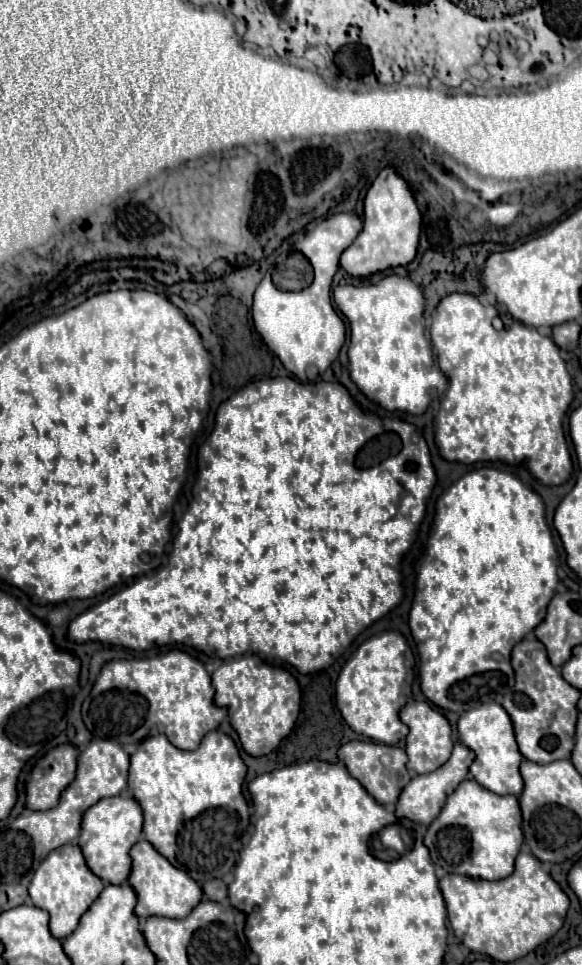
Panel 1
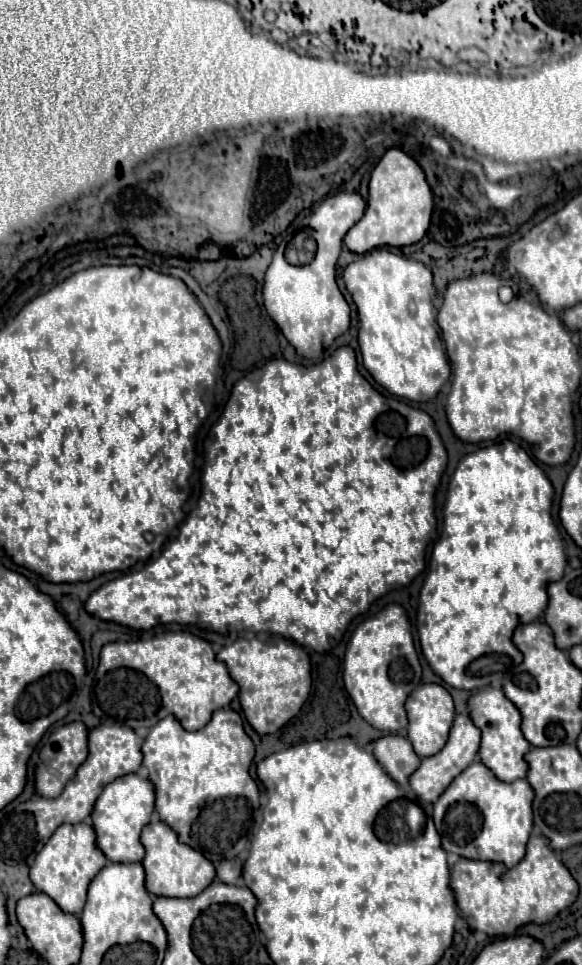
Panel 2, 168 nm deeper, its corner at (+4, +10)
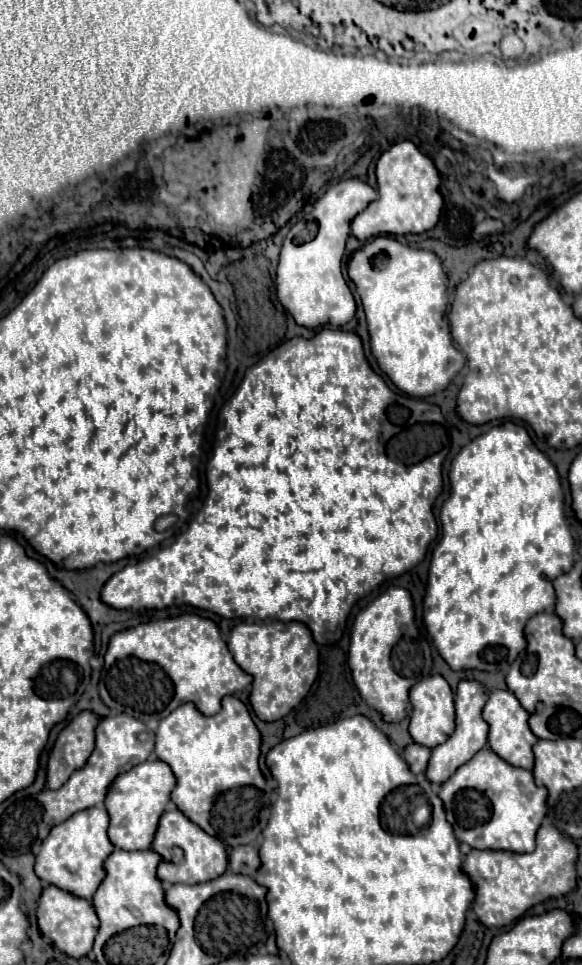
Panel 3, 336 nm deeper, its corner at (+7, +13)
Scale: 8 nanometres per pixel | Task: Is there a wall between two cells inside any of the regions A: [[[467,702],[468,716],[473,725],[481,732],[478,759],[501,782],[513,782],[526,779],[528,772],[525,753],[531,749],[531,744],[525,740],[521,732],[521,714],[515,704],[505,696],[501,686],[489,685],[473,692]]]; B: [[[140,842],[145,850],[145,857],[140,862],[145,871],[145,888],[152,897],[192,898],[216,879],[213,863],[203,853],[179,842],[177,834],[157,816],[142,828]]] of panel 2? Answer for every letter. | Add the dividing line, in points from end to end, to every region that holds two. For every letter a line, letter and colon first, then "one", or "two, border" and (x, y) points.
A: one
B: one

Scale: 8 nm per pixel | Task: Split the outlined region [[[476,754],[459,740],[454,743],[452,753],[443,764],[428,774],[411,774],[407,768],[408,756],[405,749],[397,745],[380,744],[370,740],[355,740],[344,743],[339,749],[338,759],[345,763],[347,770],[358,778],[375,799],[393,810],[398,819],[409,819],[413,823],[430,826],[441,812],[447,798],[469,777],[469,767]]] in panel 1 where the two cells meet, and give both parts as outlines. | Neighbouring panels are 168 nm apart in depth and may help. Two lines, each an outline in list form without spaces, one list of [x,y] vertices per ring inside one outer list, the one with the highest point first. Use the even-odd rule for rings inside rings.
[[[365,739],[345,742],[339,749],[338,759],[345,763],[351,775],[358,778],[375,799],[390,810],[394,809],[403,789],[411,781],[412,774],[406,766],[407,753],[397,745],[380,744]]]
[[[460,740],[454,743],[451,756],[443,766],[434,772],[428,772],[428,774],[412,774],[411,781],[403,789],[393,809],[394,814],[398,815],[399,820],[407,818],[413,823],[430,826],[441,812],[449,795],[459,787],[463,780],[469,777],[469,767],[475,761],[475,757],[476,754],[473,753],[473,750],[462,744]]]

